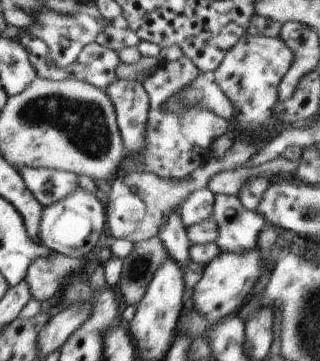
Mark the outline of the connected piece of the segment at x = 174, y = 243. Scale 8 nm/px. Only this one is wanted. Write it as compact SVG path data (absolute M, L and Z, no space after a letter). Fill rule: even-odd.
M178 209L168 216L167 222L159 229L156 237L163 243L170 257L182 267L184 273L186 263L191 262L188 254L189 247L193 244L186 237L186 227L182 223Z

